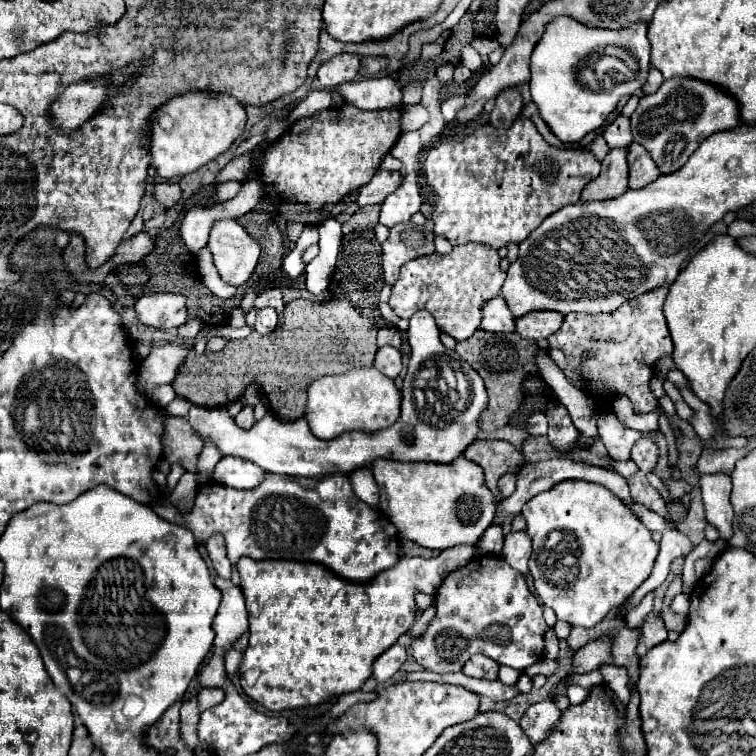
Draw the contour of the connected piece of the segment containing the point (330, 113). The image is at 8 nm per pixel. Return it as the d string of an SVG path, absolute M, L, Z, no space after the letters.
M343 104L339 110L331 108L307 120L299 120L267 148L267 154L261 162L261 174L269 196L273 186L273 192L277 192L283 200L305 202L311 206L311 210L339 202L345 194L373 178L381 158L401 132L399 118L399 110L369 112L351 104Z

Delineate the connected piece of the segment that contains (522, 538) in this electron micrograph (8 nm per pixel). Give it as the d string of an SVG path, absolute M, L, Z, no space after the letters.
M511 532L505 536L503 560L519 574L527 574L527 562L531 556L531 540L527 532Z

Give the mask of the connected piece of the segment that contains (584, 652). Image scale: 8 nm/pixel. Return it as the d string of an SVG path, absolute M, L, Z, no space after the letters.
M597 640L597 642L591 642L583 648L579 648L573 654L571 672L573 674L585 674L585 672L591 672L591 670L599 668L601 664L611 664L607 648L609 648L607 640Z

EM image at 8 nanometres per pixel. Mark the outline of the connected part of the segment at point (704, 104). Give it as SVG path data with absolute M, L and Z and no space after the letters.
M675 76L665 80L655 94L643 96L637 110L631 114L633 142L649 150L663 174L679 170L707 136L719 130L731 130L739 124L741 118L737 98L717 84L691 76Z

